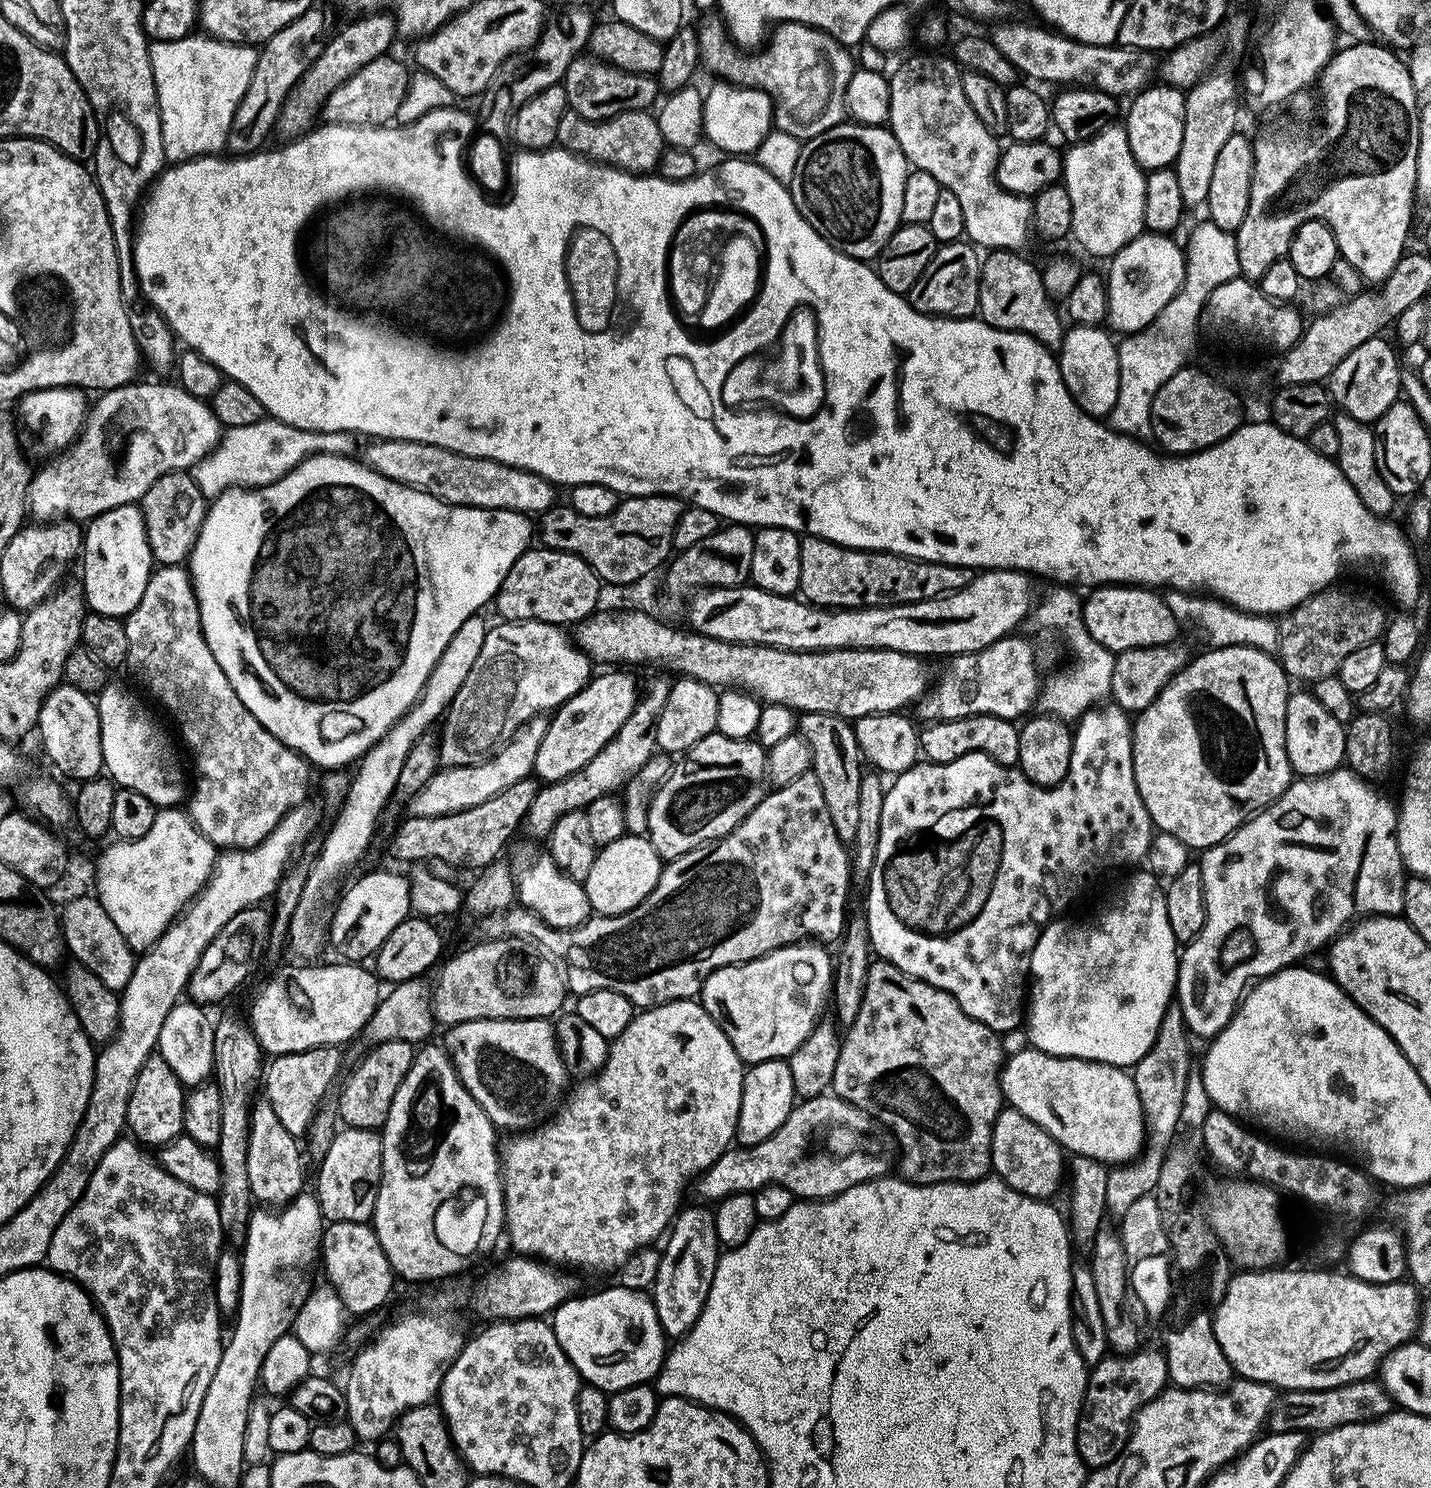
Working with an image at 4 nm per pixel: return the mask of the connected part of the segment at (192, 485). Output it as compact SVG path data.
M187 471L162 474L162 478L146 490L138 503L144 515L146 538L150 542L153 561L160 566L183 565L192 555L206 511L204 495L202 490L198 490L194 478Z

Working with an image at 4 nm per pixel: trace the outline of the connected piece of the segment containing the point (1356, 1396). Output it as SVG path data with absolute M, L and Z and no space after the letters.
M1369 1378L1326 1390L1285 1391L1268 1412L1266 1424L1274 1432L1315 1434L1329 1432L1338 1426L1381 1420L1393 1411L1393 1408L1392 1399L1384 1385L1379 1379Z

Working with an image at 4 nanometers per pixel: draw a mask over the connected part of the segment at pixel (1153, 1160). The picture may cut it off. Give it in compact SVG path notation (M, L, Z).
M1179 1003L1169 1004L1162 1022L1158 1026L1158 1034L1150 1050L1131 1069L1132 1081L1138 1092L1138 1102L1142 1102L1144 1115L1144 1148L1139 1156L1127 1164L1109 1167L1106 1178L1106 1206L1108 1216L1119 1218L1130 1210L1130 1205L1138 1198L1153 1195L1156 1191L1158 1174L1162 1172L1164 1153L1172 1146L1176 1137L1176 1128L1181 1127L1182 1098L1186 1098L1186 1082L1192 1068L1192 1048L1188 1045L1190 1033L1184 1023L1184 1015Z

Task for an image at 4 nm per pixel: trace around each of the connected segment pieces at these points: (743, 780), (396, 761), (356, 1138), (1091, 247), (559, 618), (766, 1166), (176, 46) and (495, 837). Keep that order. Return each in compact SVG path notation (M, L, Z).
M715 731L702 738L702 742L695 744L689 752L683 753L681 760L684 761L677 768L675 765L668 775L659 781L660 789L653 794L652 805L648 808L646 835L664 862L730 834L730 830L734 830L734 826L738 826L738 822L742 822L742 818L746 818L746 814L750 814L750 810L754 810L754 806L762 802L770 788L766 775L768 754L755 738L739 740L721 736Z
M480 614L471 616L466 622L462 622L462 626L458 626L454 638L450 638L446 650L442 650L442 658L438 658L434 670L430 670L430 678L426 678L424 689L420 691L416 703L370 751L360 757L360 769L356 776L354 772L351 777L348 792L342 798L341 804L344 805L341 806L332 829L325 834L316 861L311 861L302 899L294 909L294 916L290 918L286 948L301 961L315 961L324 944L326 948L329 943L334 901L338 896L336 883L339 882L340 875L352 867L371 846L376 823L379 822L392 792L397 791L398 774L402 774L402 766L406 762L406 754L410 754L410 746L414 746L414 742L429 731L428 726L436 718L438 720L447 713L454 694L458 694L458 690L462 690L462 682L466 682L466 674L474 670L474 662L478 662L478 654L482 654L482 642L486 642L489 629L482 617Z
M341 1127L336 1137L330 1142L330 1150L318 1162L320 1173L316 1176L316 1189L314 1195L320 1204L320 1213L328 1222L362 1222L371 1221L374 1206L380 1189L382 1178L382 1150L384 1141L381 1133L376 1130L362 1130L361 1128Z
M1113 122L1096 135L1083 140L1081 144L1071 145L1063 153L1064 171L1062 183L1070 194L1070 206L1074 206L1071 235L1092 256L1111 258L1122 246L1126 246L1136 236L1145 231L1144 211L1146 210L1146 172L1136 164L1134 155L1127 145L1126 130L1119 123Z
M543 546L529 547L510 566L494 605L501 621L537 620L557 626L575 626L597 611L602 581L585 560L569 552Z
M825 1094L801 1099L793 1107L791 1114L766 1138L757 1144L732 1146L720 1155L712 1165L701 1172L695 1181L694 1189L704 1202L719 1202L735 1192L755 1193L768 1184L786 1186L793 1197L800 1200L828 1200L831 1196L850 1190L862 1182L877 1180L879 1176L889 1175L897 1151L896 1138L869 1112L846 1102L841 1096Z
M189 34L180 40L158 40L148 50L164 125L164 151L167 159L172 162L192 160L195 156L211 156L227 145L234 114L256 69L257 49L253 45L222 42L207 34L196 35Z
M529 778L514 782L514 786L506 786L502 794L494 794L494 798L470 810L434 818L408 816L397 826L396 833L392 836L392 856L396 860L416 860L412 862L442 858L453 864L457 870L483 870L501 859L500 851L503 850L504 843L515 832L516 827L519 829L523 825L524 816L537 791L537 781Z

